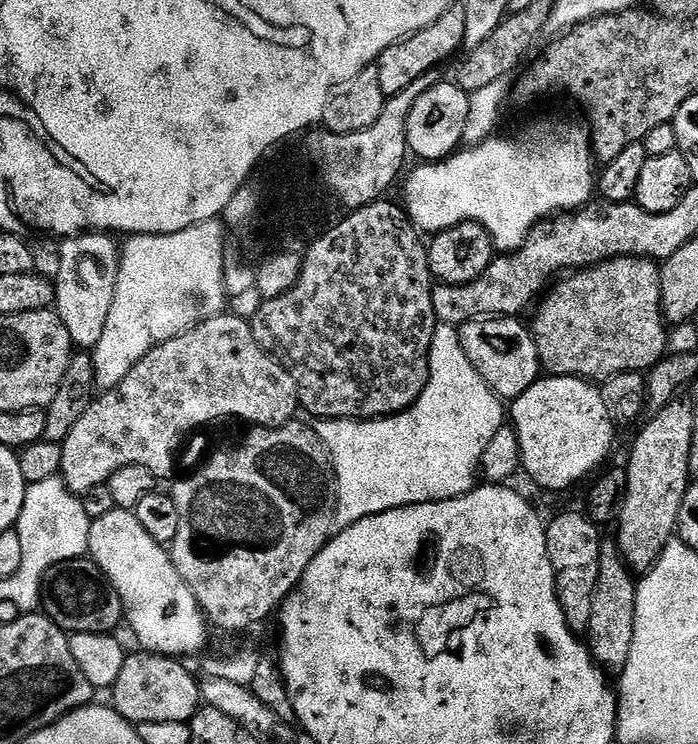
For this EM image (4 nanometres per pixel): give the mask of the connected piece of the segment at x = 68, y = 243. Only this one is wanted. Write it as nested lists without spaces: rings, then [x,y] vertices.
[[[85,232],[61,243],[64,245],[60,248],[60,273],[54,276],[54,310],[62,318],[66,330],[70,330],[73,345],[80,350],[96,348],[102,339],[102,330],[106,330],[122,251],[121,245],[112,240],[115,239],[111,235],[102,232]]]

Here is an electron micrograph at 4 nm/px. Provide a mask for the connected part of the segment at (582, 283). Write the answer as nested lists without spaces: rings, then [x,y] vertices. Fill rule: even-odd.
[[[619,256],[617,260],[573,271],[556,282],[561,284],[553,283],[539,301],[536,317],[530,323],[541,369],[554,376],[578,376],[589,382],[600,382],[623,372],[647,373],[649,368],[663,360],[669,351],[669,329],[664,319],[664,306],[660,303],[660,269],[661,265],[655,260]]]

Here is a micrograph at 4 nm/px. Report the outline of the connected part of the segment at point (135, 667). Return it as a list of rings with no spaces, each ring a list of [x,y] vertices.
[[[136,650],[136,653],[125,655],[122,674],[118,674],[118,682],[110,690],[111,707],[116,713],[133,726],[150,722],[182,722],[188,724],[202,707],[201,681],[189,670],[186,670],[179,659],[171,656],[157,656],[155,652]]]

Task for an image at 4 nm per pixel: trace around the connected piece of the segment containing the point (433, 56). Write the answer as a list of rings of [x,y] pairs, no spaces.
[[[453,2],[446,10],[446,14],[438,18],[438,22],[426,26],[408,39],[387,48],[374,65],[378,70],[378,83],[382,86],[384,97],[387,98],[406,90],[406,86],[422,78],[422,74],[436,72],[439,64],[446,63],[456,51],[461,51],[465,34],[466,10],[463,3]]]

